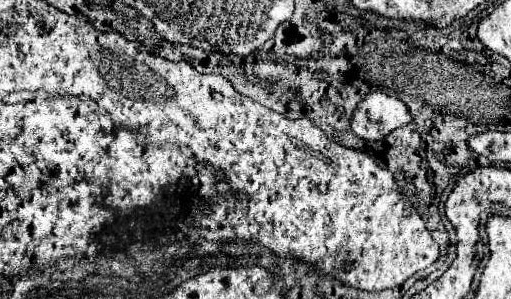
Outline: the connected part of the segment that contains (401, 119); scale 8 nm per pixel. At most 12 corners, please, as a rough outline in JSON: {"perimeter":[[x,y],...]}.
{"perimeter":[[383,92],[367,94],[351,120],[363,140],[381,140],[413,120]]}

